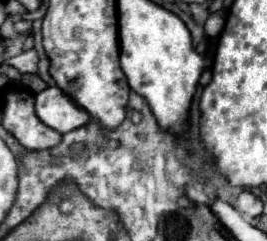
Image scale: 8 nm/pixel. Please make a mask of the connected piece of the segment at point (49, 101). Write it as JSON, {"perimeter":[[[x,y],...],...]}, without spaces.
{"perimeter":[[[57,86],[45,88],[35,96],[35,110],[41,122],[55,128],[57,132],[65,134],[75,128],[81,128],[89,124],[91,116],[87,110],[77,106],[65,92],[61,92]]]}

